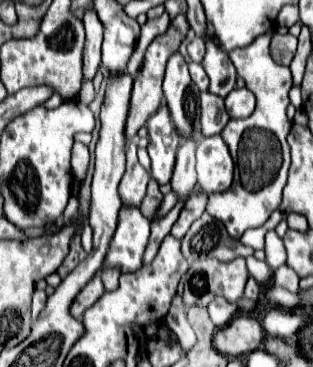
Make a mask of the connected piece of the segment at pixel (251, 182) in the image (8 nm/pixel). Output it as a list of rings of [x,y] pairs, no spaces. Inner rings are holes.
[[[276,30],[258,36],[248,48],[238,48],[230,52],[230,60],[234,62],[238,76],[244,78],[246,88],[256,96],[256,110],[244,120],[230,120],[220,134],[232,152],[236,172],[234,182],[226,192],[208,196],[206,212],[212,218],[220,220],[232,238],[240,238],[246,230],[258,228],[270,218],[270,214],[278,208],[282,200],[282,190],[290,166],[286,136],[292,122],[286,118],[286,108],[290,104],[288,92],[292,88],[292,76],[288,66],[276,64],[270,56],[268,48],[274,32]],[[276,134],[282,134],[282,140],[278,140]]]

